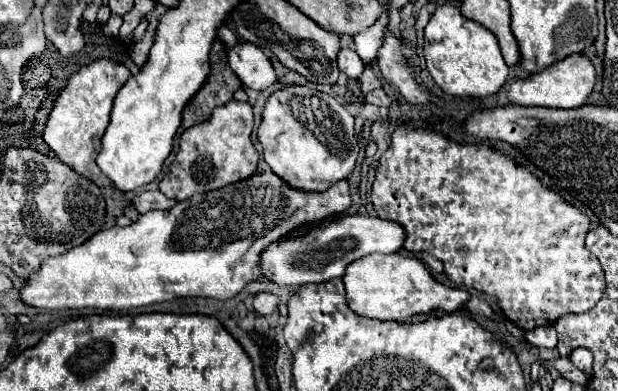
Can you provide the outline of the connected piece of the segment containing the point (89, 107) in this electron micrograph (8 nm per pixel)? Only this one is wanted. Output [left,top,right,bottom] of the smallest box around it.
[44,59,132,185]

